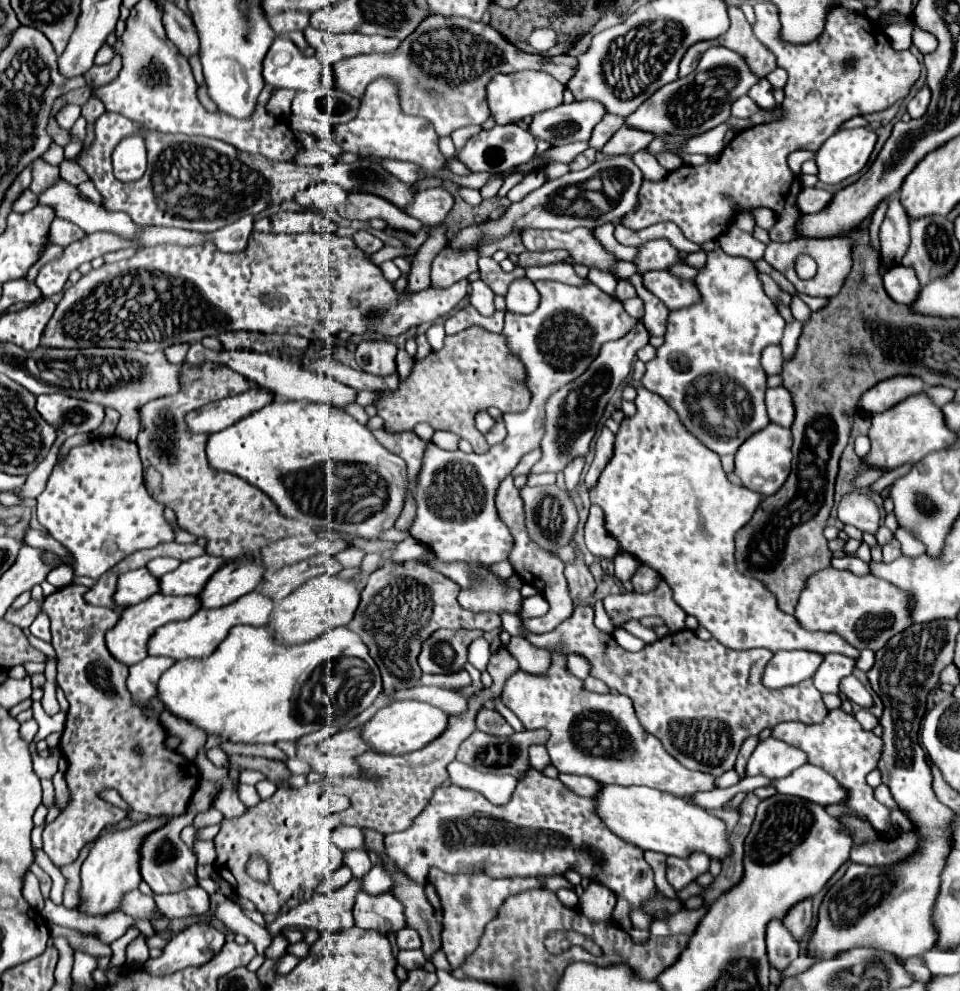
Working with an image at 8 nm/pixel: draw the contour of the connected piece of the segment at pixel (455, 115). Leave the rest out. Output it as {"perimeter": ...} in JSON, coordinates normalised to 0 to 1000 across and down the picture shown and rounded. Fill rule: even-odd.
{"perimeter":[[[443,17],[439,21],[439,25],[422,41],[416,41],[411,37],[378,35],[378,33],[349,35],[349,33],[341,33],[336,29],[326,29],[326,27],[320,27],[316,33],[318,33],[318,39],[322,41],[322,45],[330,49],[332,62],[336,62],[341,66],[349,64],[347,66],[347,80],[349,80],[351,90],[355,90],[368,98],[376,98],[380,94],[382,86],[389,84],[391,80],[395,80],[395,78],[409,80],[414,86],[414,92],[416,92],[416,102],[418,102],[420,112],[426,116],[436,116],[436,118],[447,120],[459,138],[472,134],[478,128],[501,126],[509,120],[511,112],[507,106],[507,86],[518,74],[561,70],[561,72],[576,76],[580,82],[584,82],[589,86],[601,68],[601,60],[595,55],[568,58],[561,53],[555,53],[555,55],[545,53],[534,43],[528,43],[528,39],[524,39],[524,35],[520,35],[520,31],[516,31],[511,25],[495,23],[495,21],[489,21],[482,17]]]}

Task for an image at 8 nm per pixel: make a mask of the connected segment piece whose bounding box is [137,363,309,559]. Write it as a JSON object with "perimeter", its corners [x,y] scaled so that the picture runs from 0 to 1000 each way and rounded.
{"perimeter":[[[191,368],[191,395],[186,399],[161,403],[149,409],[149,433],[143,441],[145,459],[151,473],[153,497],[166,508],[178,512],[189,534],[216,544],[216,558],[232,564],[245,564],[266,552],[274,552],[286,544],[320,538],[322,530],[311,524],[293,520],[289,510],[268,491],[241,477],[222,475],[214,461],[214,439],[195,439],[191,435],[191,419],[220,405],[241,401],[270,391],[257,380],[222,368]]]}

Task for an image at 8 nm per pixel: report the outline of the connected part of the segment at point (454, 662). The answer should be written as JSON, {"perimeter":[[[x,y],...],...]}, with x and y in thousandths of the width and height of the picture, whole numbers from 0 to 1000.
{"perimeter":[[[457,635],[439,653],[436,673],[441,679],[474,679],[482,675],[486,669],[484,657],[484,641],[486,651],[493,645],[501,643],[503,637],[484,637],[484,635]]]}

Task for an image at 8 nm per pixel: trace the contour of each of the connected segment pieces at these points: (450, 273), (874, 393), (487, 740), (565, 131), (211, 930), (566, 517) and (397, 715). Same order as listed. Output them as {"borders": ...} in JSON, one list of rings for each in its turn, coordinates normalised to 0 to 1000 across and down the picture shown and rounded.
{"borders":[[[[461,251],[453,261],[451,261],[451,271],[449,271],[449,290],[464,292],[470,290],[472,286],[489,280],[491,275],[497,273],[497,253],[470,253]]],[[[934,378],[928,382],[922,382],[920,386],[914,386],[907,391],[899,403],[897,403],[897,413],[903,417],[918,417],[928,413],[930,409],[943,405],[949,399],[957,399],[964,393],[964,384],[959,380],[949,380],[949,378]]],[[[566,736],[543,738],[543,740],[534,740],[532,744],[516,744],[516,742],[495,738],[480,750],[476,766],[499,778],[511,778],[518,782],[530,780],[534,784],[541,784],[549,776],[549,754],[555,750],[568,750],[570,746],[572,746],[572,738],[566,738]]],[[[616,100],[597,102],[593,106],[586,104],[582,108],[559,114],[551,126],[551,134],[559,142],[570,142],[576,148],[599,142],[614,142],[618,128],[628,116],[628,106]]],[[[205,929],[178,946],[164,968],[153,968],[149,978],[155,984],[178,984],[199,974],[216,972],[234,952],[234,943],[214,929]]],[[[564,489],[564,491],[545,491],[545,495],[541,497],[547,508],[547,530],[553,546],[561,548],[561,552],[574,558],[580,558],[582,552],[593,550],[603,528],[603,518],[593,495],[580,489]]],[[[422,705],[395,715],[382,730],[374,732],[374,742],[389,760],[422,762],[422,760],[434,758],[436,754],[443,754],[447,748],[457,744],[464,734],[466,734],[466,719],[461,719],[459,715],[447,709]]]]}

